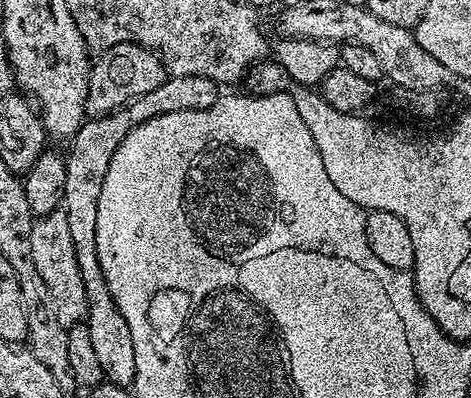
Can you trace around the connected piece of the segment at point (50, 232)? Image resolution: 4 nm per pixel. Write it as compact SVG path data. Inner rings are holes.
M64 209L36 219L31 240L31 254L39 276L43 276L43 284L47 284L47 288L51 288L51 296L55 296L55 308L59 308L59 320L66 324L80 323L89 313L89 296L85 287L85 272L77 259L77 245L71 236L69 215Z

